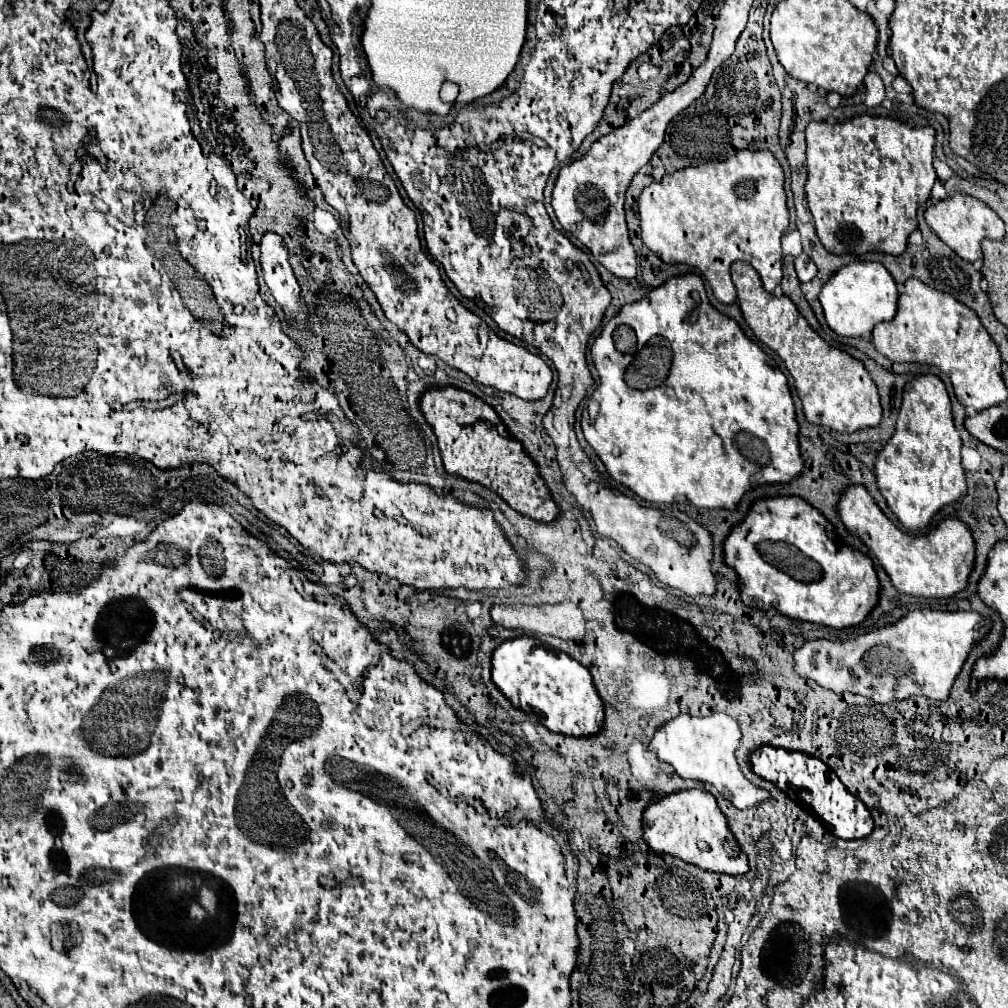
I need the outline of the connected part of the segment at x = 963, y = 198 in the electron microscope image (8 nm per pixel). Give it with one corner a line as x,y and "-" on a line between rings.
954,193
934,205
930,205
924,211
926,223
930,225
930,229
954,251
958,253
962,259
966,261
976,261
982,259
982,249
980,249
980,241
984,237
988,239
996,239
1000,241
1004,237
1004,223
1002,219
980,199
970,197
970,195
962,195
962,193

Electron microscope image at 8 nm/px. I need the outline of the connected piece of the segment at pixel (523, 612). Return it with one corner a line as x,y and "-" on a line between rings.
570,601
538,607
494,605
490,613
494,623
506,629
524,629
534,635
554,635
560,639
584,639
586,635
584,615

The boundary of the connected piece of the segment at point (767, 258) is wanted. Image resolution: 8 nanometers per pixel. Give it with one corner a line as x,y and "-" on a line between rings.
738,151
734,157
720,163
704,163
680,169
666,175
662,181
648,185
638,199
640,235
648,249
652,249
664,263
682,263
696,267
710,283
714,297
722,303
736,299
736,289
730,279
730,265
734,261
750,263
768,293
782,279
782,249
780,237
788,229
788,207
784,193
784,175
780,163
770,151

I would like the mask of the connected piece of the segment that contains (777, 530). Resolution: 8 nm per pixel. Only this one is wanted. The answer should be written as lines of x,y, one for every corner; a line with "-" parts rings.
776,497
762,499
752,505
746,521
736,525
724,543
726,565
732,567
740,577
740,597
746,605
768,611
776,609
792,619
828,625
834,629
846,629
860,625
872,609
878,605
880,581
874,571
874,563
868,555
858,549
838,545
836,539
828,537
828,519
798,497

